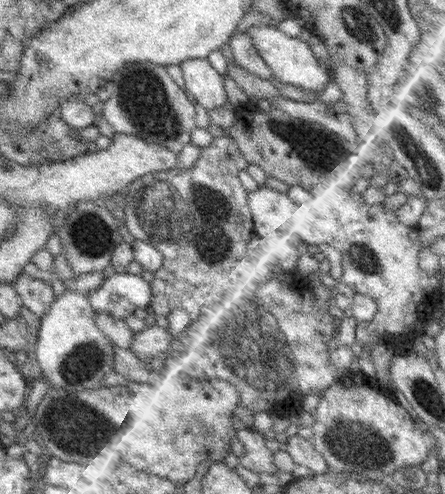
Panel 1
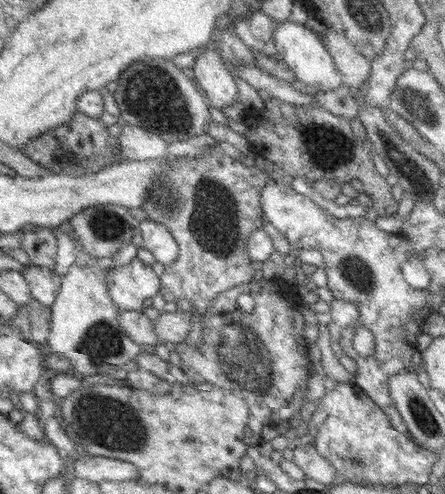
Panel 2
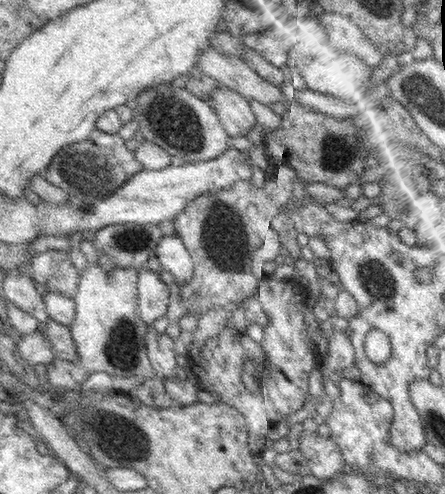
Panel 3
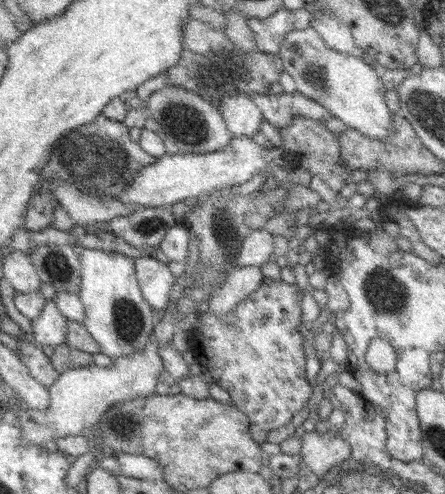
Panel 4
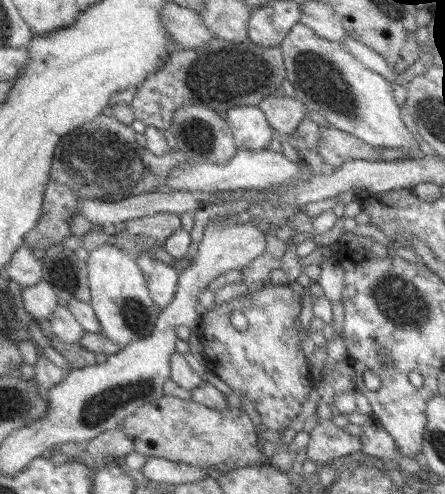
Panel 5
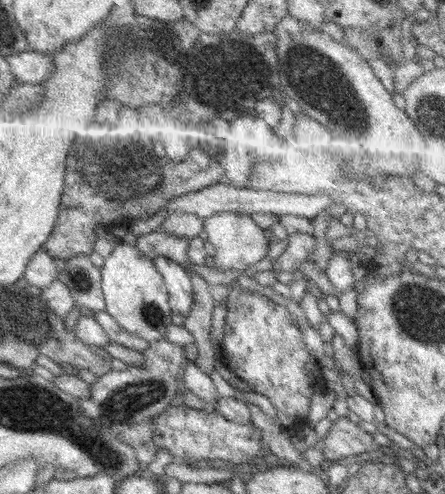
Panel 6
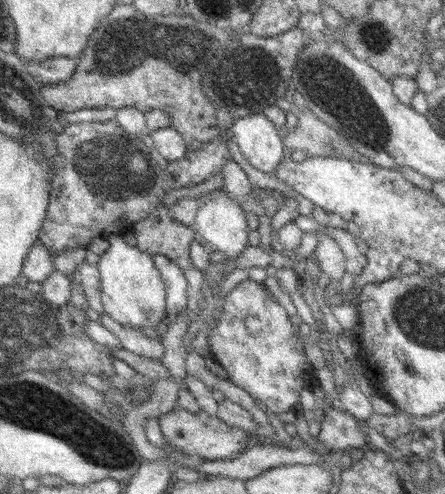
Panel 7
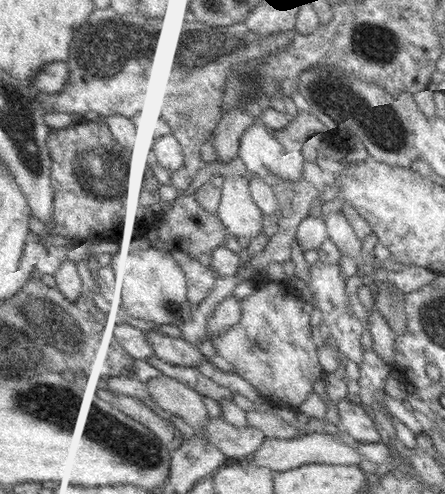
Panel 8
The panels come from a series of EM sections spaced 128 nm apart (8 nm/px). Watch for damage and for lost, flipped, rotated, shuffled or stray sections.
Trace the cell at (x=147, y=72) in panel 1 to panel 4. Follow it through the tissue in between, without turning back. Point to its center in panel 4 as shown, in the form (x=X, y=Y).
(x=196, y=125)

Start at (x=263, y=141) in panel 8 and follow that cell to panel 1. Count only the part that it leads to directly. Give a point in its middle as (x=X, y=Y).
(x=203, y=84)

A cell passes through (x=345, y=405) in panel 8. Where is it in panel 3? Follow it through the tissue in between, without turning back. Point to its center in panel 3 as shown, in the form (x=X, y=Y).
(x=325, y=461)

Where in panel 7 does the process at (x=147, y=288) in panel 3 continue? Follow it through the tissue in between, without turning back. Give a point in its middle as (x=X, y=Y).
(x=176, y=290)

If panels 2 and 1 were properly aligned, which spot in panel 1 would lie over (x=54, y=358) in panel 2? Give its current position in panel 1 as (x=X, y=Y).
(x=40, y=366)

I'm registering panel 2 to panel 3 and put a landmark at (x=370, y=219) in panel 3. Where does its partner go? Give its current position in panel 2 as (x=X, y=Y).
(x=361, y=220)

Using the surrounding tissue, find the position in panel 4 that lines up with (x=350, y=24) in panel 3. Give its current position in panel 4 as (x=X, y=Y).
(x=352, y=36)

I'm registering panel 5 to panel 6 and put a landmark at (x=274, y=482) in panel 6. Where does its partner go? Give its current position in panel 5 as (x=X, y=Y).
(x=264, y=478)

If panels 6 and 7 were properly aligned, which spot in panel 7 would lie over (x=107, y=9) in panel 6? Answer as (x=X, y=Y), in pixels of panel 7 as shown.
(x=107, y=5)

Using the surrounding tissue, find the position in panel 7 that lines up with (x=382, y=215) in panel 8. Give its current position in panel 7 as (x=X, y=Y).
(x=368, y=217)

